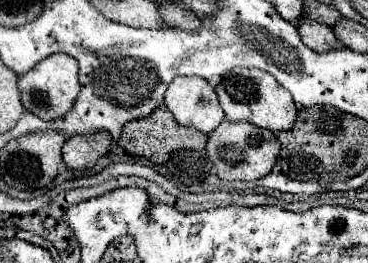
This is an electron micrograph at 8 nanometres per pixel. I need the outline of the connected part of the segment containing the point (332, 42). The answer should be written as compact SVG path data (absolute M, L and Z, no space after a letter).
M307 17L299 19L299 35L301 35L303 43L317 53L325 53L325 51L341 47L339 39L335 37L335 33L329 25L319 25Z

